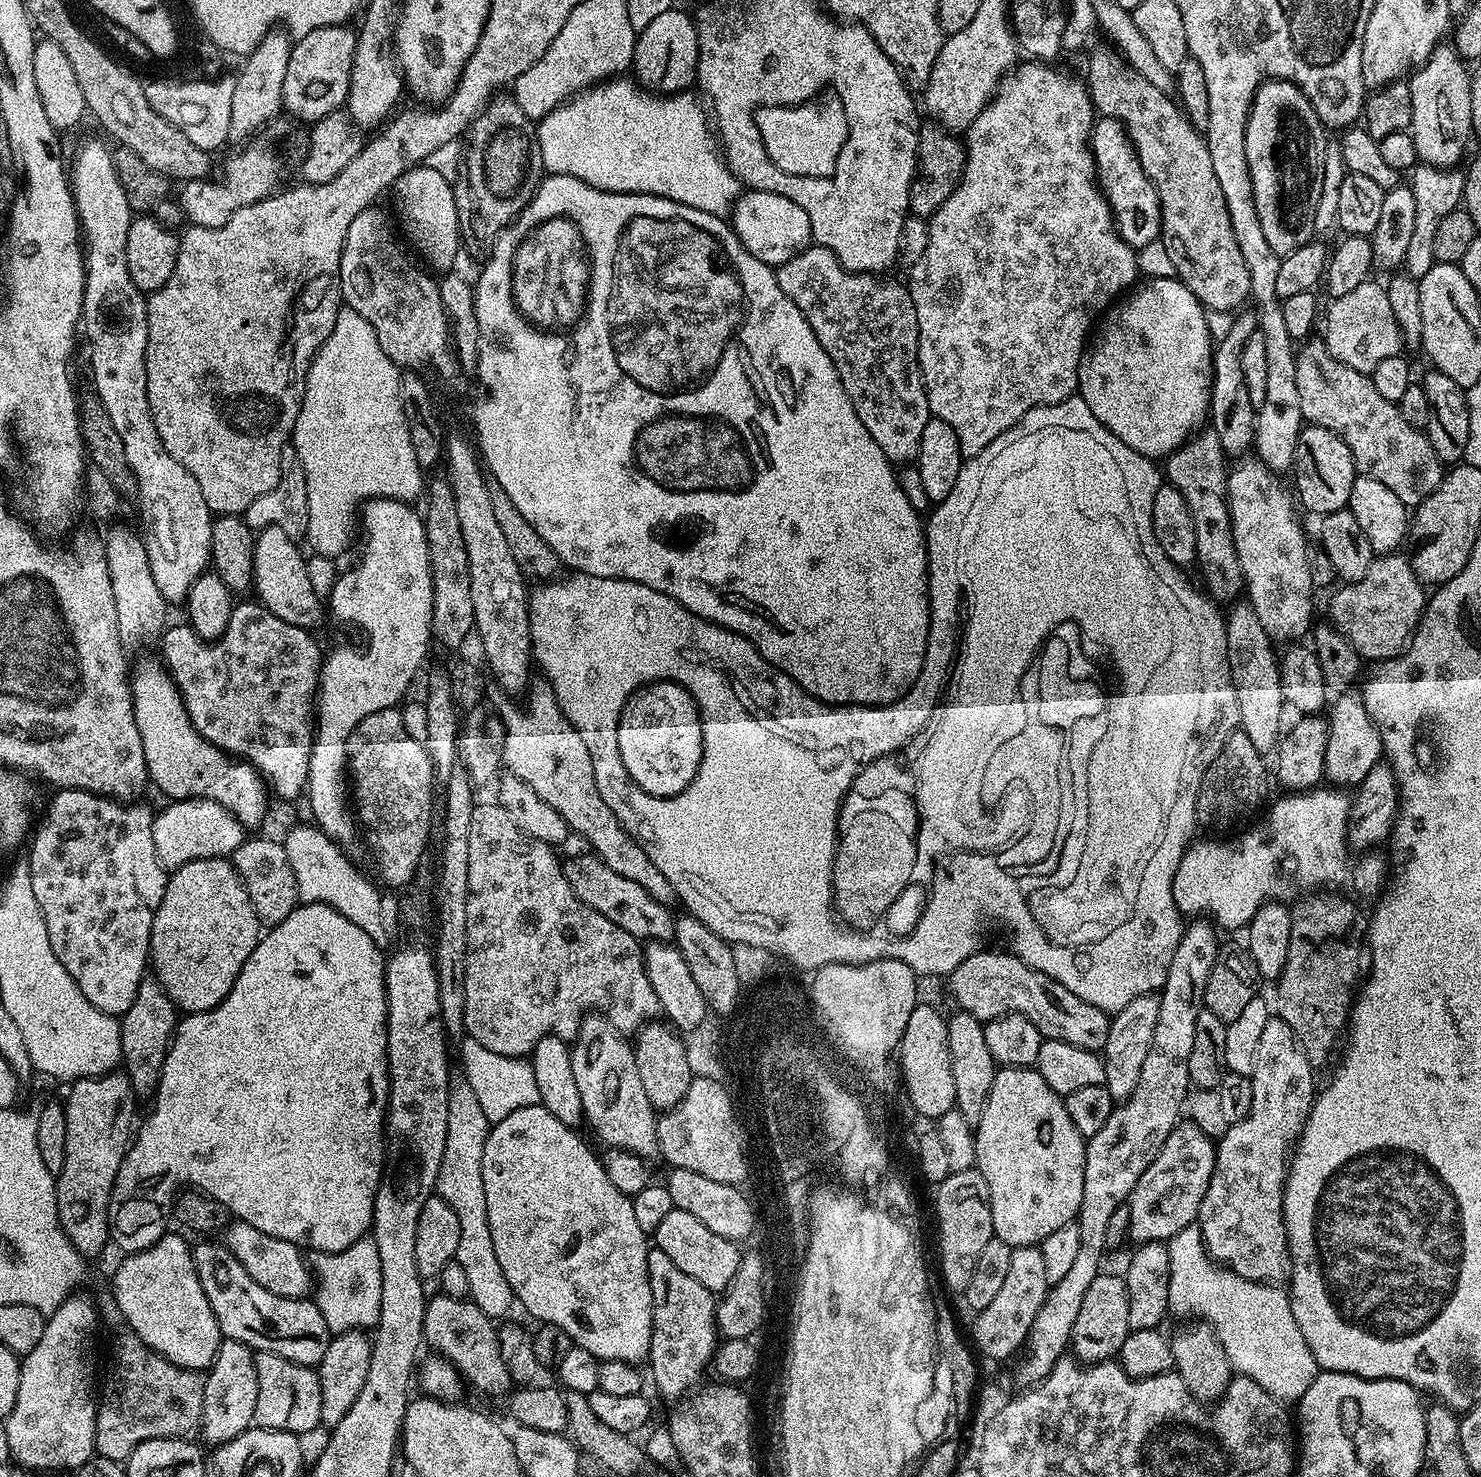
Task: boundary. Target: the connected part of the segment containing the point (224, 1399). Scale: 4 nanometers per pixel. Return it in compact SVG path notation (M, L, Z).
M221 1339L220 1349L211 1368L204 1376L204 1405L202 1406L202 1433L209 1445L225 1444L254 1424L254 1405L258 1402L258 1370L256 1352L248 1345Z

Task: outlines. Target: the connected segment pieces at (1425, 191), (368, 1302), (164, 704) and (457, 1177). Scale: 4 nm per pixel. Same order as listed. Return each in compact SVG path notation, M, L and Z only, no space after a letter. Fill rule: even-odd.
M1417 163L1411 169L1410 187L1414 194L1414 231L1410 237L1410 244L1406 249L1406 256L1402 265L1407 275L1417 278L1425 276L1436 263L1434 258L1434 234L1442 218L1450 214L1455 208L1461 207L1464 198L1464 172L1459 167L1436 168L1432 164Z
M370 1236L344 1251L312 1252L308 1258L314 1277L314 1303L326 1319L329 1333L368 1330L380 1320L382 1270L377 1244Z
M156 659L144 660L137 668L135 665L130 672L130 683L134 722L142 738L149 781L155 787L157 784L168 795L169 801L203 798L218 802L227 812L232 812L232 804L240 800L240 804L244 804L244 808L248 808L252 816L248 816L244 823L244 816L240 816L240 812L232 812L234 818L238 818L238 822L248 830L255 829L262 823L268 812L268 800L270 801L264 777L257 769L252 768L248 772L248 784L232 784L232 768L241 768L244 762L206 742L200 737L198 730L194 730L180 692L163 663Z
M466 1082L453 1083L448 1093L446 1114L446 1150L442 1154L442 1166L436 1179L435 1195L442 1197L458 1214L458 1250L454 1263L462 1266L466 1283L470 1285L468 1296L482 1310L482 1314L493 1318L504 1316L514 1308L514 1297L506 1273L494 1254L494 1238L490 1238L490 1218L486 1218L486 1186L482 1182L482 1146L490 1127L478 1097Z

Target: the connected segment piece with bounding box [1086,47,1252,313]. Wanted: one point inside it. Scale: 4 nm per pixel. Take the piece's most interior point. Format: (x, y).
(1195, 227)

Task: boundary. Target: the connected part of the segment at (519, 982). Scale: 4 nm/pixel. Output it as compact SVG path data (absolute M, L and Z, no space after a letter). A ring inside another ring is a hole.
M480 802L473 810L466 911L465 1033L494 1054L527 1057L543 1036L575 1041L581 1022L589 1014L604 1016L621 1034L635 1034L661 1015L658 994L646 978L641 941L580 902L566 882L564 865L556 852L553 845L523 832L500 803Z

